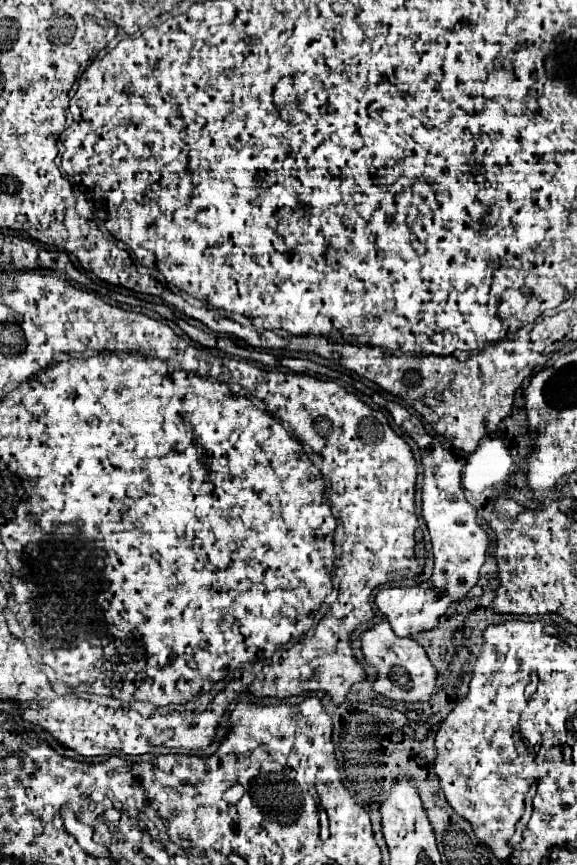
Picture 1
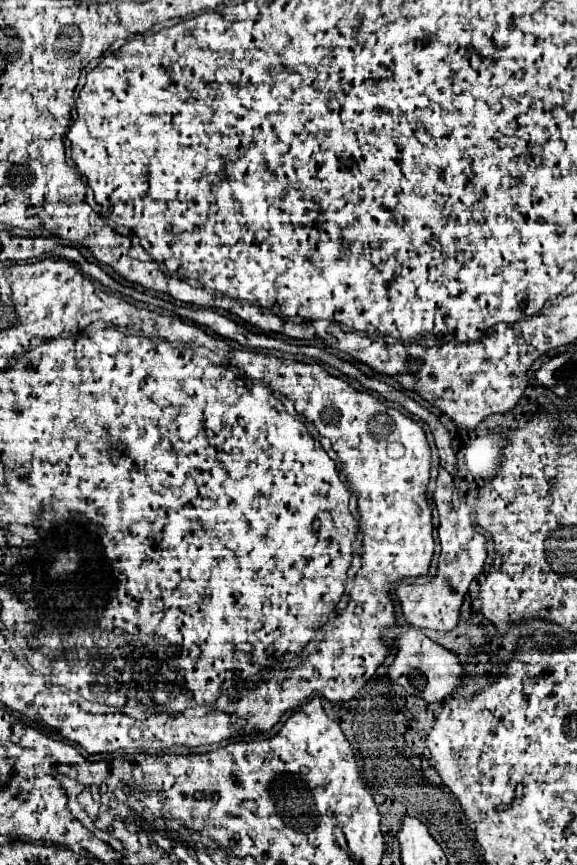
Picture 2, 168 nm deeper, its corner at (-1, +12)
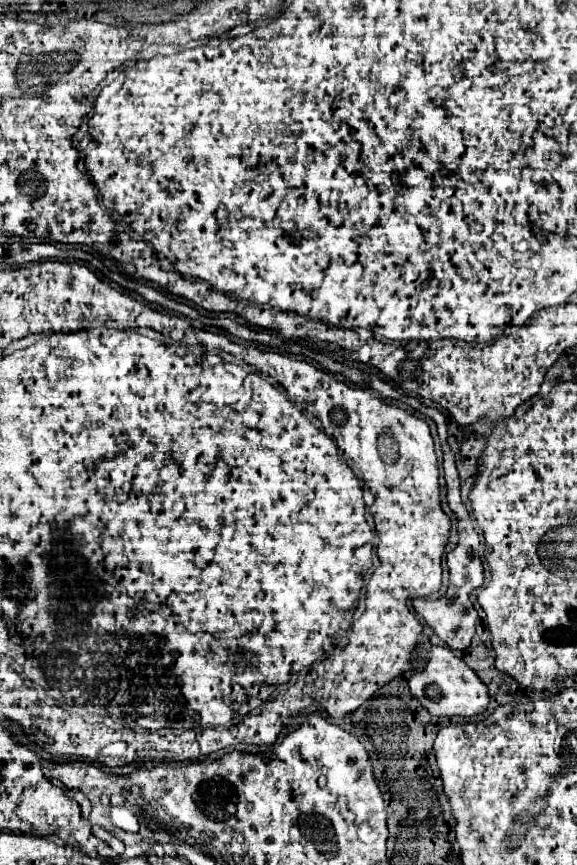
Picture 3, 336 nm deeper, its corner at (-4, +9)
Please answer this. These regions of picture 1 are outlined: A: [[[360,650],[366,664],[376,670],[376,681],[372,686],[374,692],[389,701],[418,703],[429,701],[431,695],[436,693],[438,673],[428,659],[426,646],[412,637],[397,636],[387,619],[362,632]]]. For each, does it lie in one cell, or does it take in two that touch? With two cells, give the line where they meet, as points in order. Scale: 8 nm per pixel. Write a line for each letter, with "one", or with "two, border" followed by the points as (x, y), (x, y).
A: one

